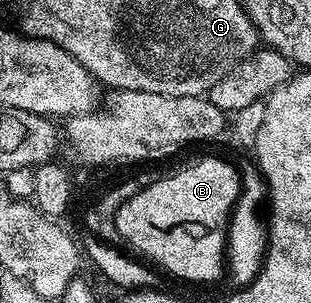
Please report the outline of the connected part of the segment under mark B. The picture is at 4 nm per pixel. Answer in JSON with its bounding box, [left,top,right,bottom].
[117,156,241,284]

